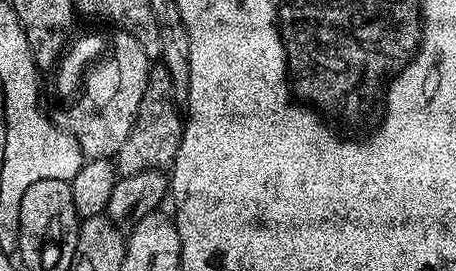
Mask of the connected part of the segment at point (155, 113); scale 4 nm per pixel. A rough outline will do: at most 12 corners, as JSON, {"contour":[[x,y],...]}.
{"contour":[[164,64],[150,69],[118,175],[165,170],[183,114]]}

